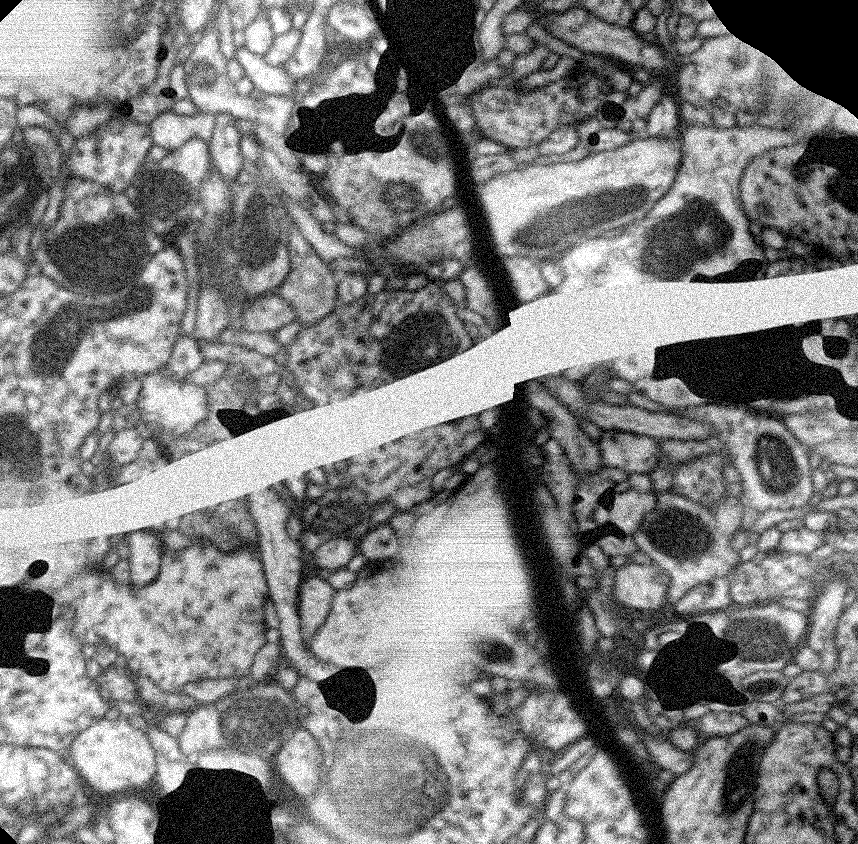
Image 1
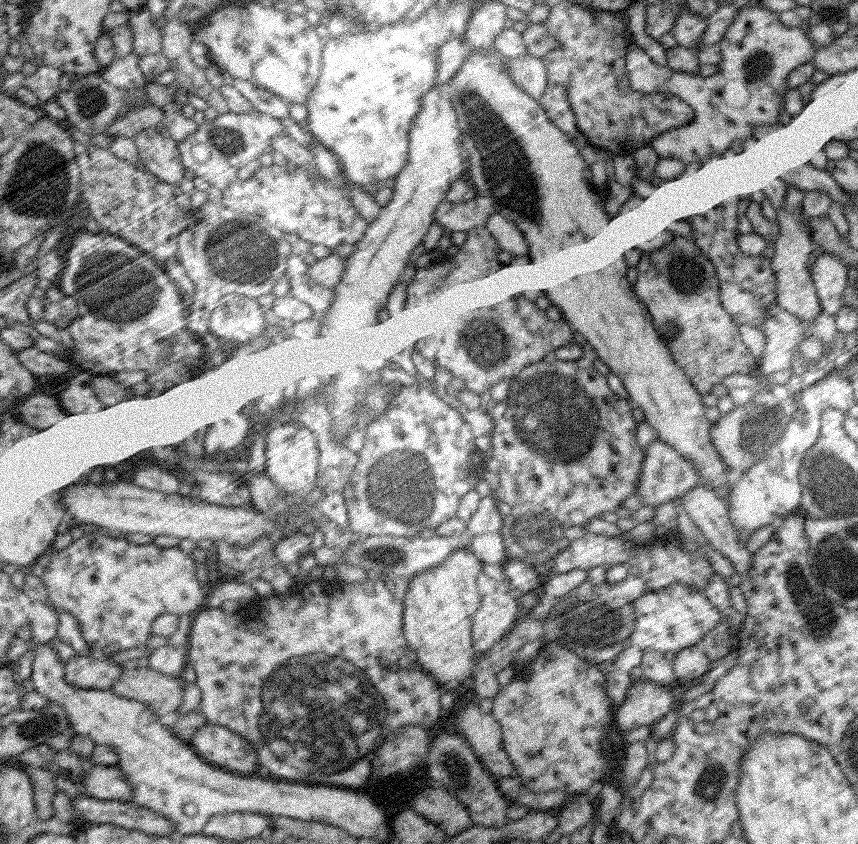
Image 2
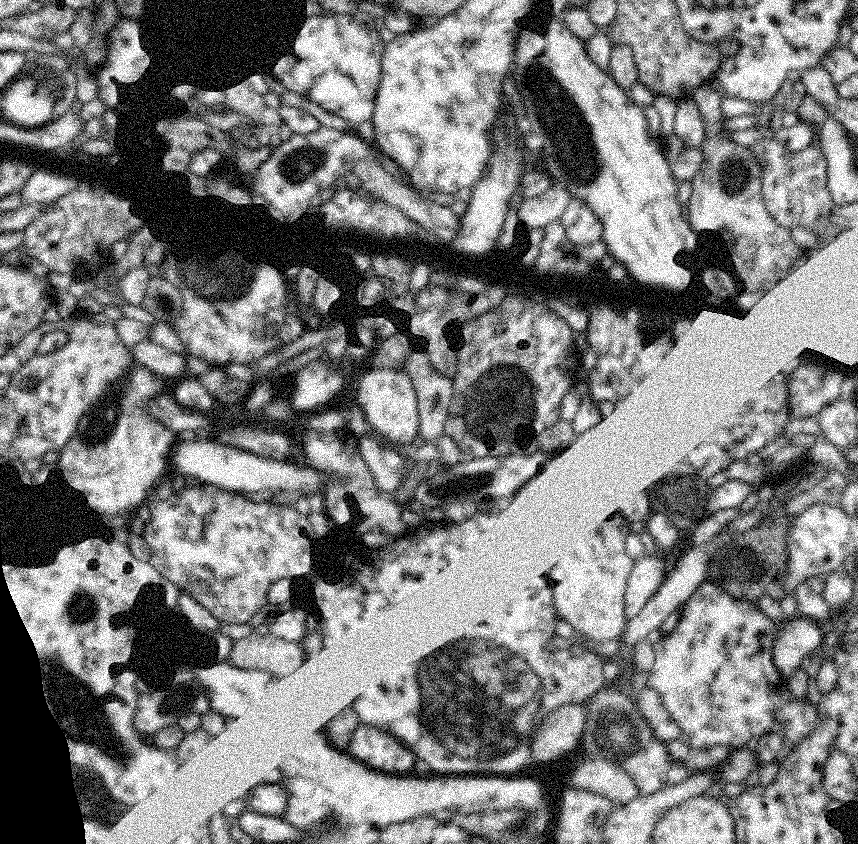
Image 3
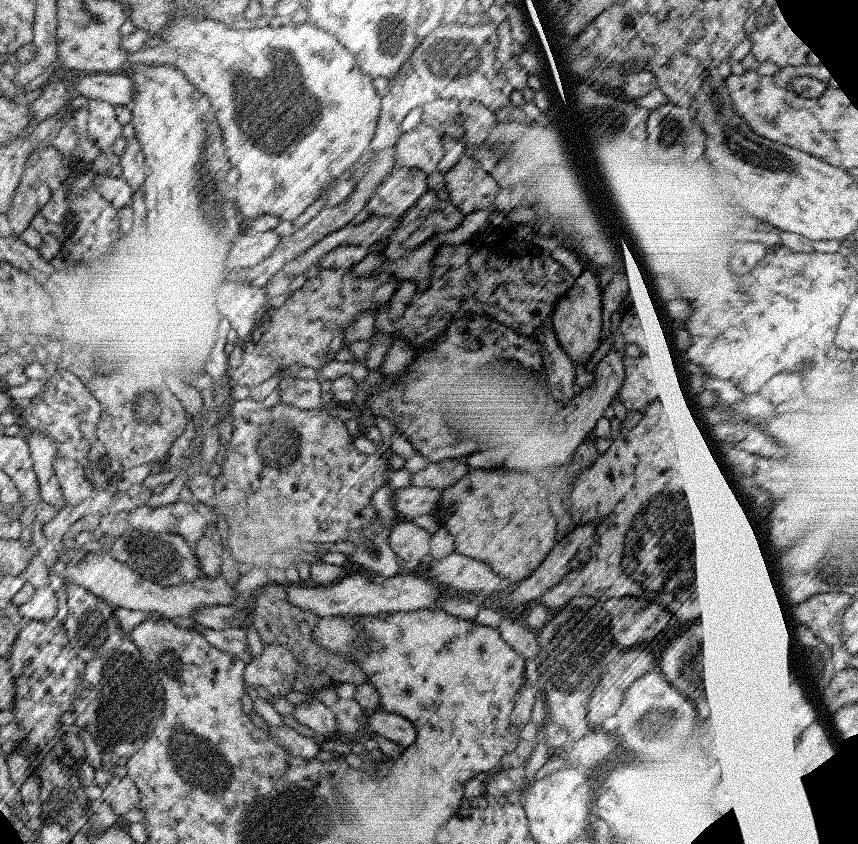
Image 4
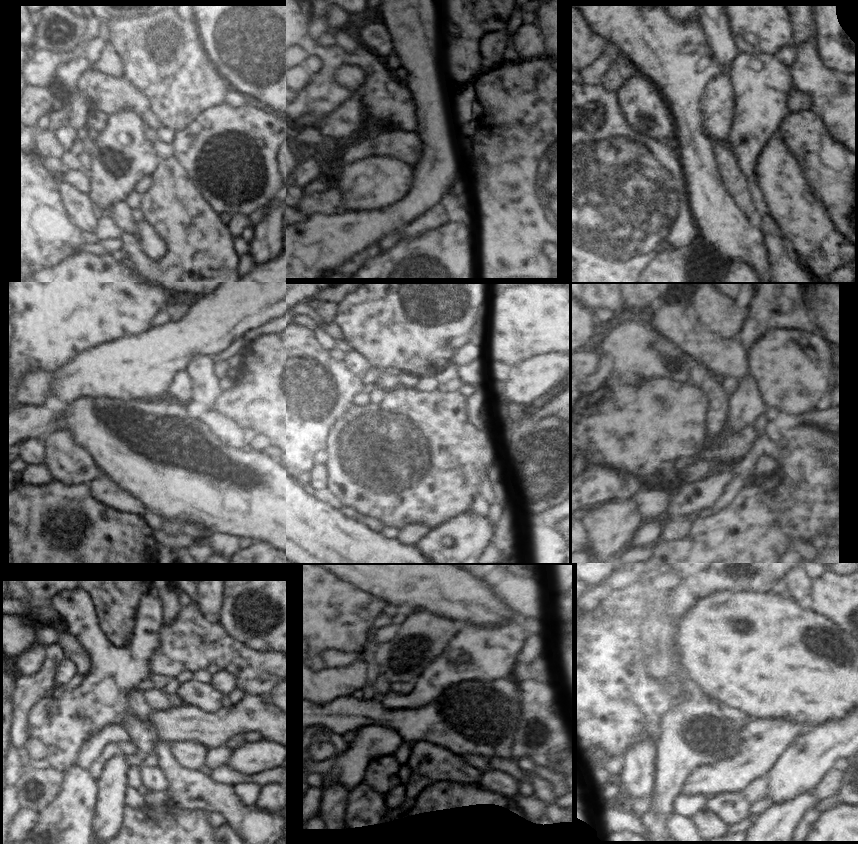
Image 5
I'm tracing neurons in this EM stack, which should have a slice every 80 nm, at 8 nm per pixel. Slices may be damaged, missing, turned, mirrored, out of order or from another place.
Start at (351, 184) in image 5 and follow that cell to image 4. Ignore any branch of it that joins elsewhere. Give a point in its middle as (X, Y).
(576, 324)

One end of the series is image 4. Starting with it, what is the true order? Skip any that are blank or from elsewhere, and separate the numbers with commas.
4, 1, 3, 2, 5

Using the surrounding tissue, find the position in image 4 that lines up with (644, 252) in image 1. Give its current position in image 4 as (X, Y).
(270, 133)

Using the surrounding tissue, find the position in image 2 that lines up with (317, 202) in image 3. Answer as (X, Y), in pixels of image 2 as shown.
(248, 179)

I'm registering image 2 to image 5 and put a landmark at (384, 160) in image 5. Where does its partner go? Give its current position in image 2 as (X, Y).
(274, 467)

